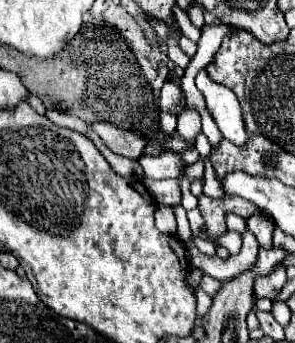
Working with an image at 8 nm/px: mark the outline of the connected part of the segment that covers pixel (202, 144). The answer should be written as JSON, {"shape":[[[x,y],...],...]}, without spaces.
{"shape":[[[200,132],[200,136],[196,138],[196,144],[194,144],[194,148],[198,150],[198,154],[200,154],[200,160],[202,160],[202,162],[210,162],[208,154],[210,154],[212,146],[210,146],[210,142],[206,140],[206,136],[204,136],[202,132]]]}

